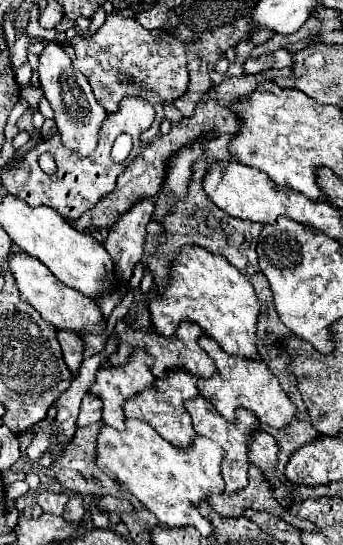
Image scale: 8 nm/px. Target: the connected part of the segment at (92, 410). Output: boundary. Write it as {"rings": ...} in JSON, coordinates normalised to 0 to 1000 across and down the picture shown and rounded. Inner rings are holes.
{"rings":[[[254,723],[254,730],[242,730],[236,738],[236,756],[224,767],[224,782],[259,782],[294,771],[294,749],[300,741],[289,738],[289,730],[277,730],[271,723]]]}

